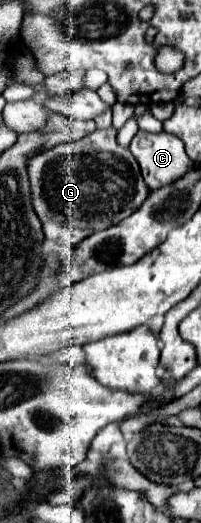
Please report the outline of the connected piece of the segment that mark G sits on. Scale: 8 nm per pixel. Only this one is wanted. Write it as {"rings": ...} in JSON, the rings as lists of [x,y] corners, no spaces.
{"rings":[[[114,128],[96,130],[78,142],[60,144],[56,148],[44,150],[28,160],[26,170],[30,178],[32,206],[42,222],[44,236],[48,240],[54,240],[66,246],[78,246],[88,234],[116,226],[118,222],[128,218],[132,212],[136,212],[140,204],[144,202],[144,198],[148,196],[148,194],[136,194],[136,192],[144,192],[144,180],[142,180],[138,162],[132,158],[132,152],[128,148],[116,146]]]}

